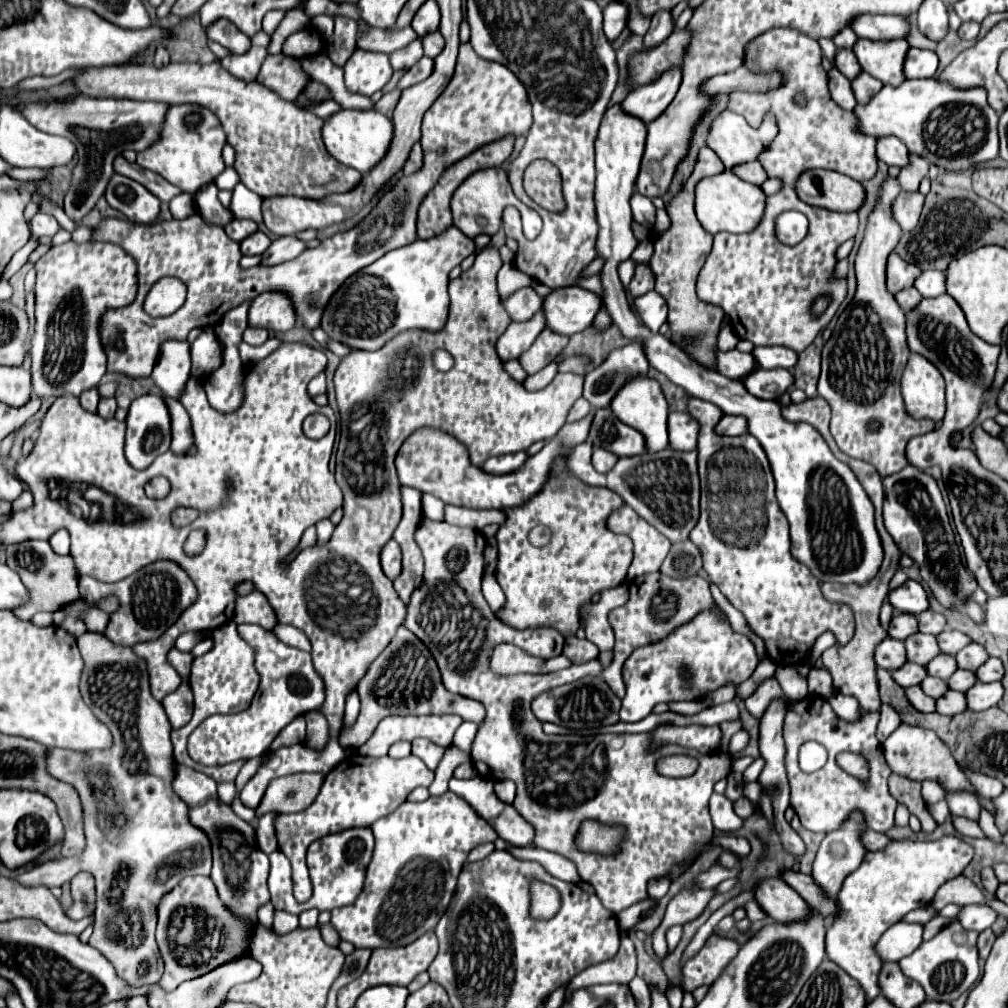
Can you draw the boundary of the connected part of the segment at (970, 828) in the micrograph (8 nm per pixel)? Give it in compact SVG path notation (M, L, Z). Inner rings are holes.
M954 816L954 828L962 834L962 836L970 836L970 838L986 838L984 832L980 830L980 826L968 818L960 818L960 816Z

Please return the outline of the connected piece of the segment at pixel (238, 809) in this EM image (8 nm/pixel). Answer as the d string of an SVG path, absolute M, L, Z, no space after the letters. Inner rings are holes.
M236 794L236 798L232 800L232 810L242 818L242 820L246 820L246 822L252 822L254 820L254 810L252 808L246 808L242 802L240 802L240 798L238 798L238 794Z

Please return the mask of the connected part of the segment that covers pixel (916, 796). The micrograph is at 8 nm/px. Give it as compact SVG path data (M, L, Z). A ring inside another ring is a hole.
M892 774L888 778L888 788L890 788L890 794L900 804L904 804L910 810L910 814L914 814L922 822L922 830L924 832L934 832L936 822L934 822L932 814L926 808L926 802L924 802L924 798L920 794L920 784L918 782Z

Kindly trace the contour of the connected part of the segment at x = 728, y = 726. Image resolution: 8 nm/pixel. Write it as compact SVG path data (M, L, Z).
M736 720L736 722L724 722L724 724L720 724L720 730L722 730L722 742L726 742L726 746L722 746L722 752L728 752L730 738L732 738L732 734L736 734L740 728L742 728L742 722L740 722L740 720Z

